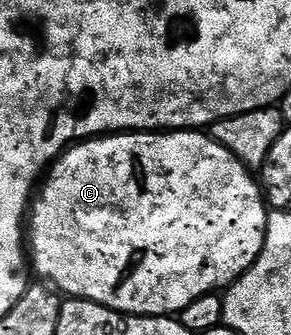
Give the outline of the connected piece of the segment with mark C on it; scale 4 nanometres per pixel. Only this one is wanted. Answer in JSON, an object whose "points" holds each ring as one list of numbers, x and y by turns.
{"points":[[159,130,156,132,124,132,121,134,107,134,89,140,83,140,75,143,66,149,57,160,54,161,52,167,45,173,44,179,41,181,40,187,37,189,36,195,33,197,32,203,28,209,28,260,34,268,43,276,41,278,47,285,53,286,59,293,65,294,67,297,75,300,91,300,100,306,108,306,117,312,123,312,129,316,169,316,181,314,188,306,192,306,192,302,196,302,196,298,200,298,209,292,218,292,225,290,230,285,236,283,242,275,248,271,256,262,258,255,262,253,264,246,264,238,266,237,266,221,268,219,268,205,264,199,264,193,260,187,259,181,256,179,255,173,251,169,246,168,237,160,231,152,226,149,220,142,216,142,214,137,202,130]]}

